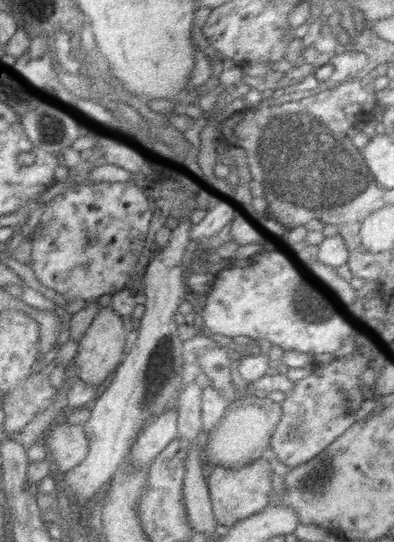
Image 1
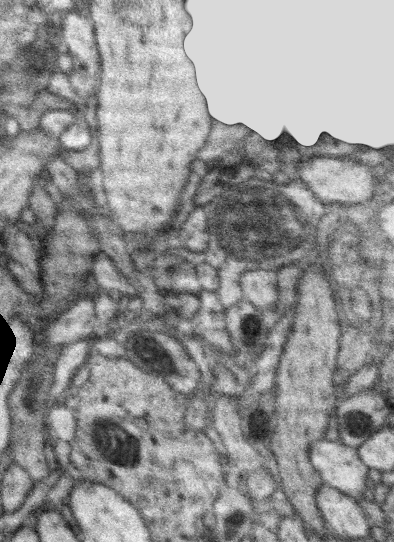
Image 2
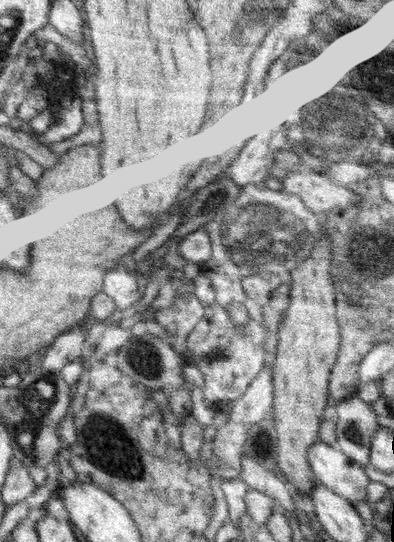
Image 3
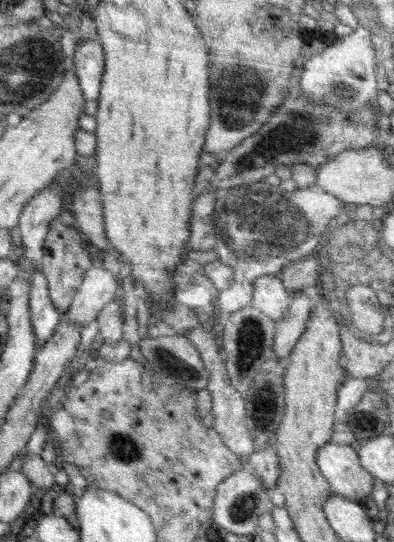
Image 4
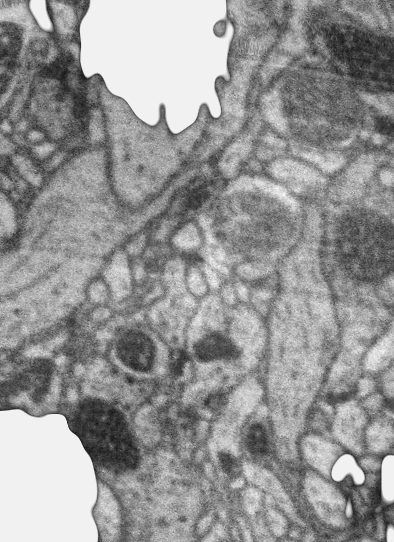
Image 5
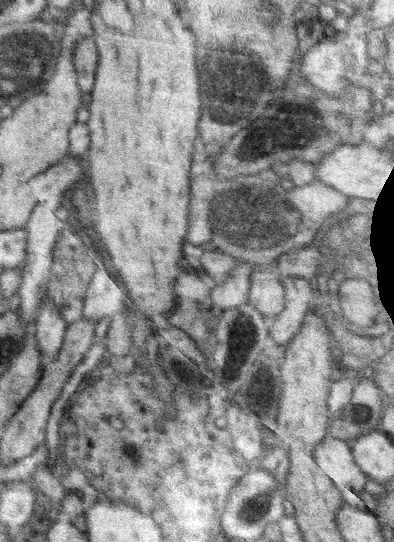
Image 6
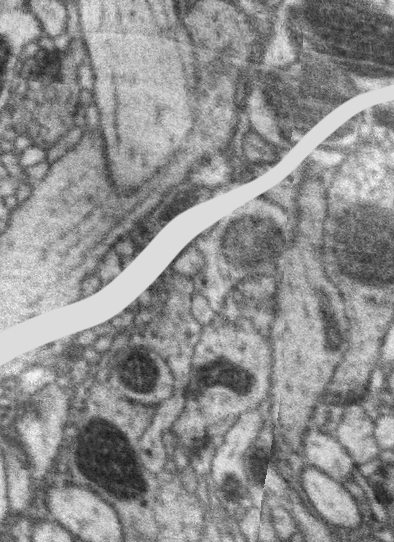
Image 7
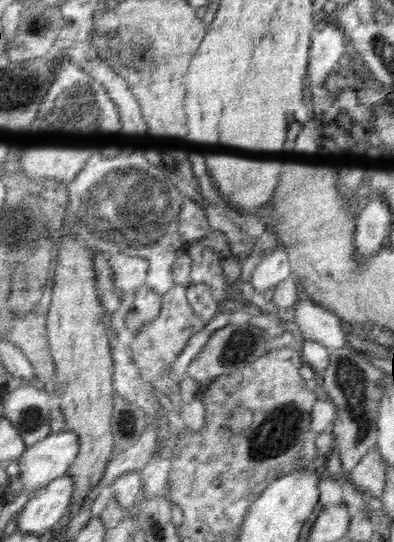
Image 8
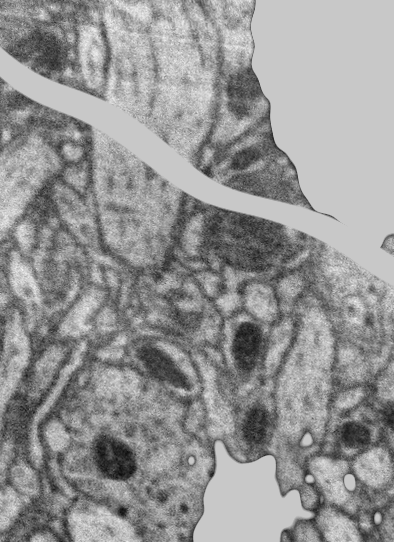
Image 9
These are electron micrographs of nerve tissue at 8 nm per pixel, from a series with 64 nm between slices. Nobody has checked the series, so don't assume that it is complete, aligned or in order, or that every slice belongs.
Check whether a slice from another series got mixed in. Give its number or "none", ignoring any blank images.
1

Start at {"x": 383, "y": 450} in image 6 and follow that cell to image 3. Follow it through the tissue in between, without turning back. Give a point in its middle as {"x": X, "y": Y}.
{"x": 386, "y": 451}

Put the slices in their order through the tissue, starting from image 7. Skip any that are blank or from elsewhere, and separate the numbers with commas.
7, 5, 3, 8, 2, 9, 4, 6

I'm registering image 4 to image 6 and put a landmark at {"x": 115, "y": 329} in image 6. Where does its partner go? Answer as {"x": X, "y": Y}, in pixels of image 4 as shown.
{"x": 107, "y": 322}

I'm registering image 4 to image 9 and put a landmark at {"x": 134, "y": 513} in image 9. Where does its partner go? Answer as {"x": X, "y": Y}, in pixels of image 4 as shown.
{"x": 141, "y": 500}

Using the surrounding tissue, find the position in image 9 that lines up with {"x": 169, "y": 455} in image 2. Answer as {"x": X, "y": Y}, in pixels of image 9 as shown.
{"x": 163, "y": 466}

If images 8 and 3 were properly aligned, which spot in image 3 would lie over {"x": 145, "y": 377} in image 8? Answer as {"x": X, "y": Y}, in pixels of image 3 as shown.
{"x": 244, "y": 393}

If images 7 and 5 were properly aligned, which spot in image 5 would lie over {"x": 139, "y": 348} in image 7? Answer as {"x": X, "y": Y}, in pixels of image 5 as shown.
{"x": 133, "y": 324}

